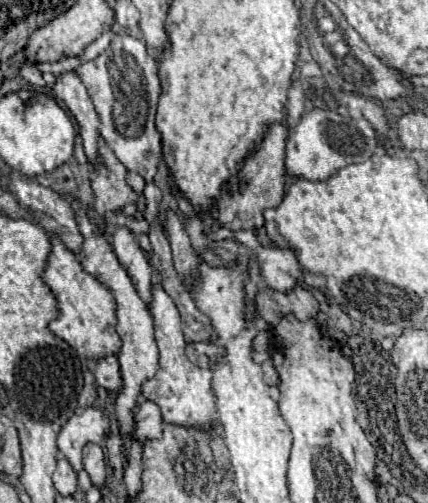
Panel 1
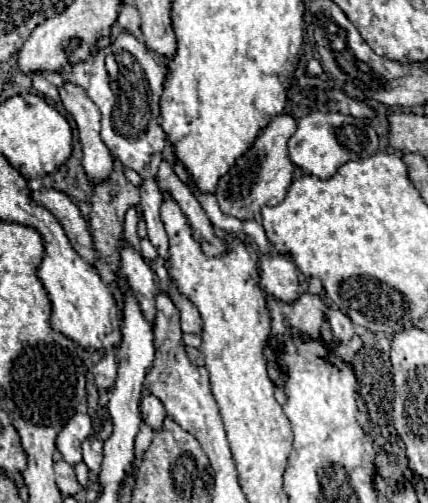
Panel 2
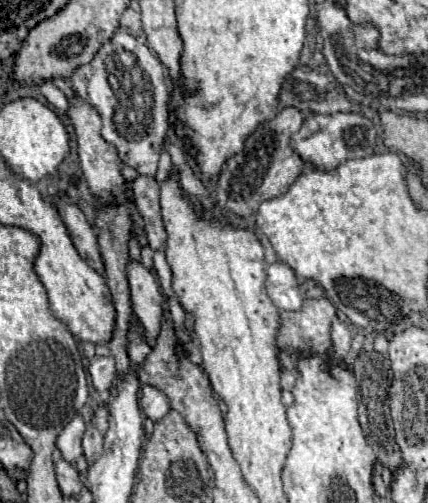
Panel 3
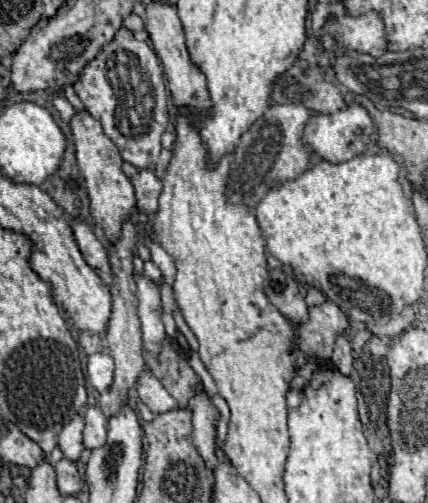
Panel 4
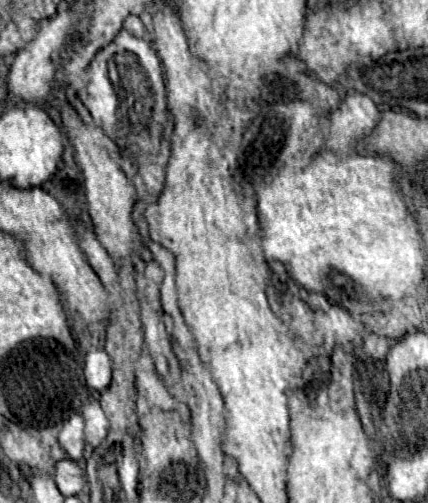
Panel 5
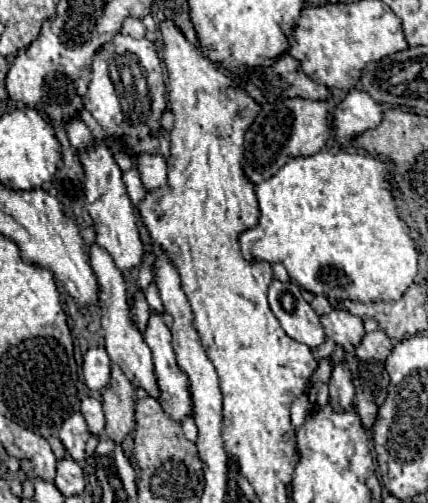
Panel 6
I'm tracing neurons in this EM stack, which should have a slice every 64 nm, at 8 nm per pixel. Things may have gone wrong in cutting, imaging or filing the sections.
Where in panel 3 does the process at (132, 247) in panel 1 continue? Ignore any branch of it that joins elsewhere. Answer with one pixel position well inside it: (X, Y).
(148, 300)

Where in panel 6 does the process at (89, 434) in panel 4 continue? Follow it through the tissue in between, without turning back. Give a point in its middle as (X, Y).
(91, 409)

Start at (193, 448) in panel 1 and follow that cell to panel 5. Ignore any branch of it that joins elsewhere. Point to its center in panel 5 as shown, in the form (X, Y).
(173, 486)

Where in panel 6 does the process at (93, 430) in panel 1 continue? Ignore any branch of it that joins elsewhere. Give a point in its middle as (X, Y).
(74, 434)

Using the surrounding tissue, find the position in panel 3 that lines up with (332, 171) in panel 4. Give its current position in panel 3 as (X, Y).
(332, 171)

